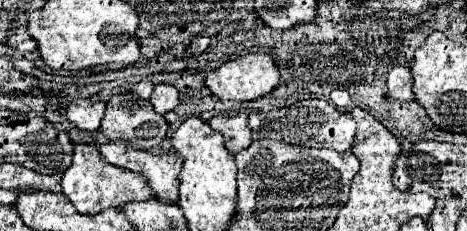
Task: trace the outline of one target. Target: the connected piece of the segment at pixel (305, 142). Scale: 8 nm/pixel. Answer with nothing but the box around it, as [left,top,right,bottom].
[249,99,355,151]

